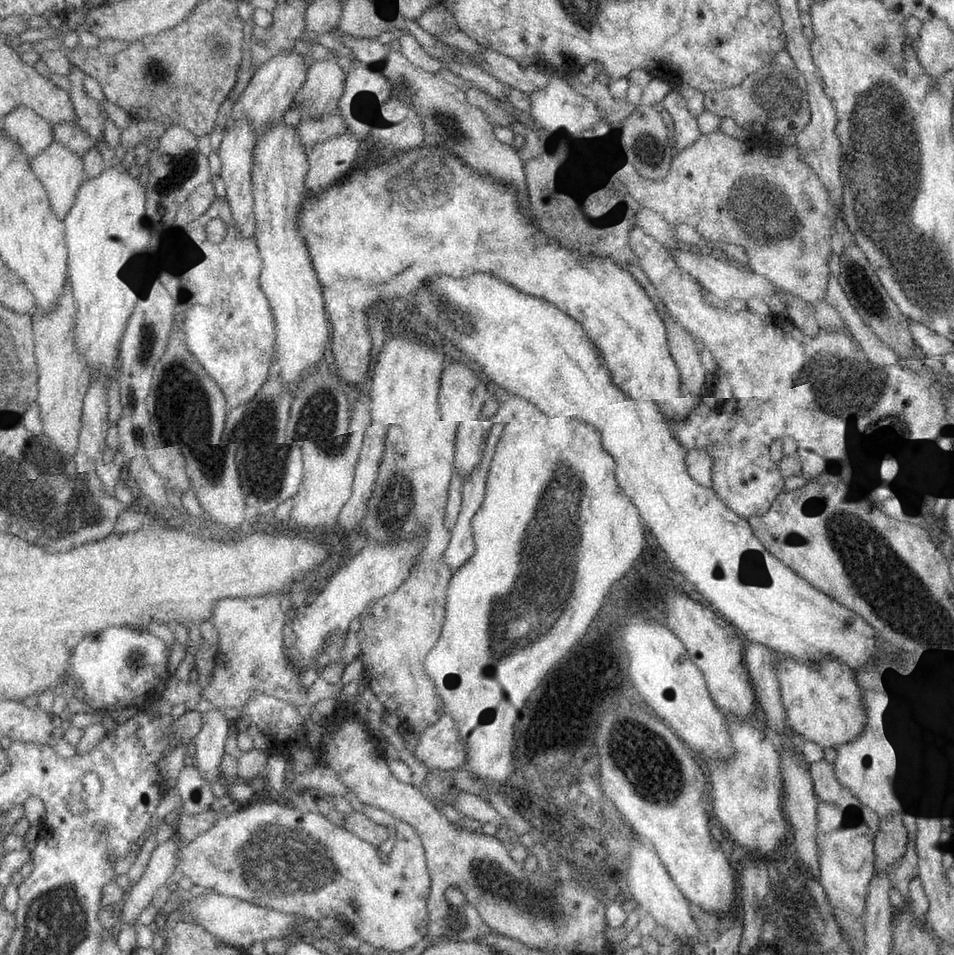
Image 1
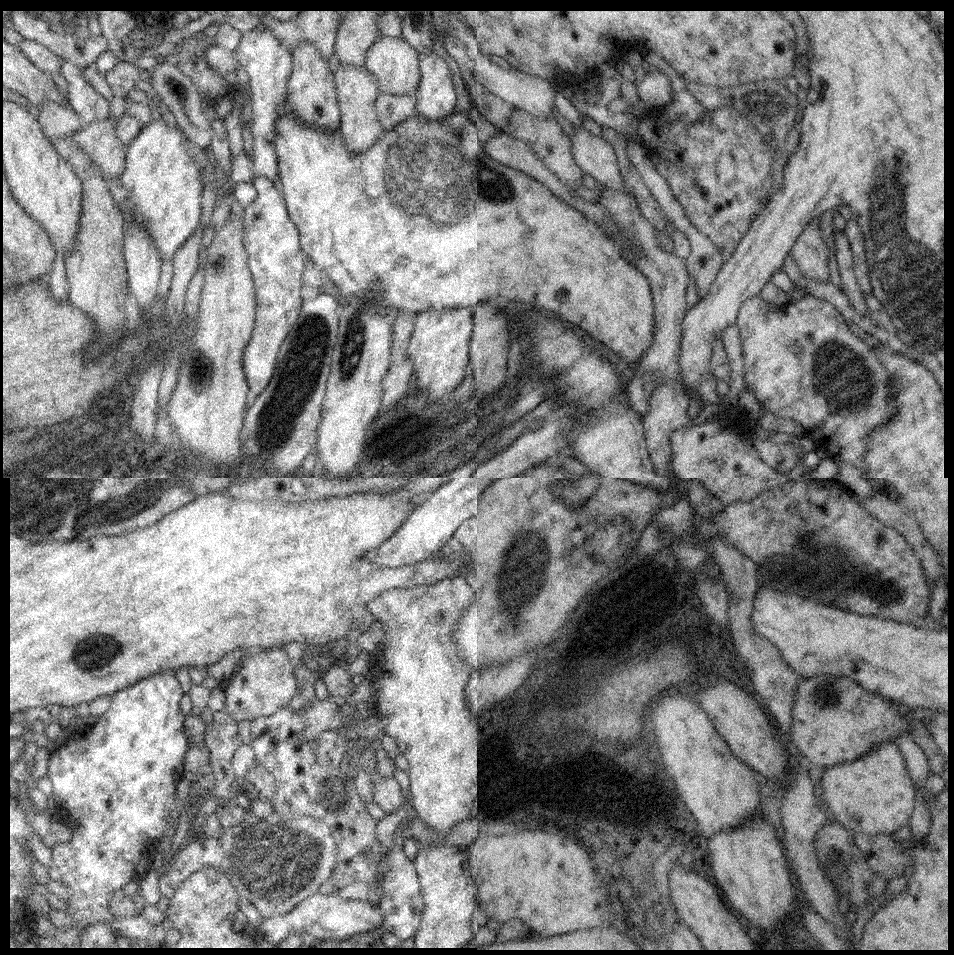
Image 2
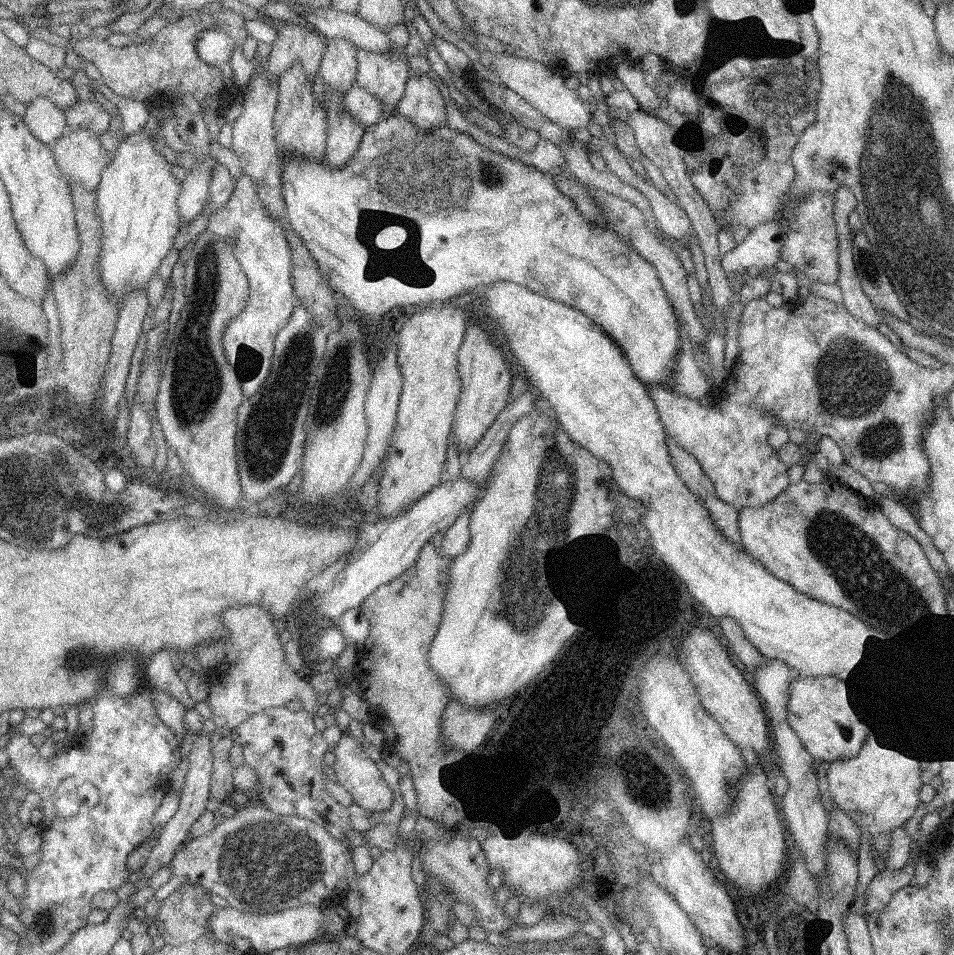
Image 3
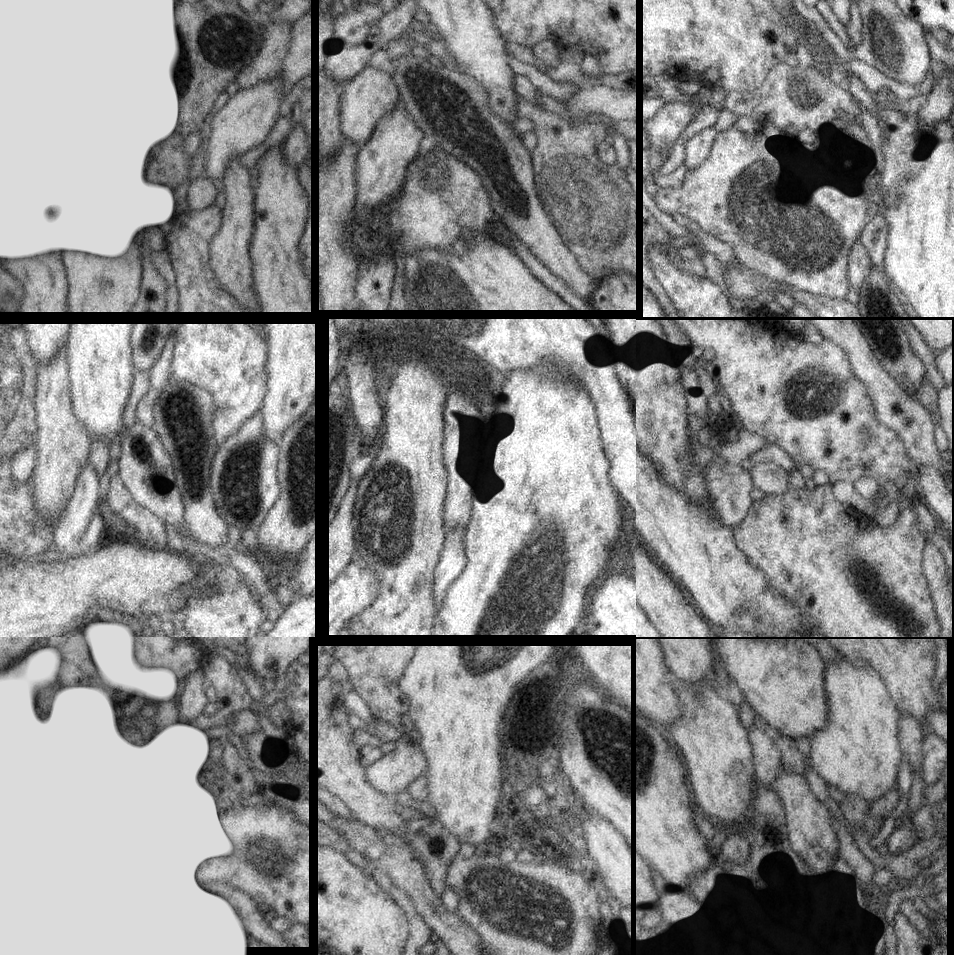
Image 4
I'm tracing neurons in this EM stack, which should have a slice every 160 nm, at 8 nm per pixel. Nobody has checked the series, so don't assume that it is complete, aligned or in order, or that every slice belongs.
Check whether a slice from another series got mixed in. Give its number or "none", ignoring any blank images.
none

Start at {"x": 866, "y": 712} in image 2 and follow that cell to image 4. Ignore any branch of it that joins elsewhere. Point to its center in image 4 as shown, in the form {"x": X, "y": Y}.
{"x": 782, "y": 680}

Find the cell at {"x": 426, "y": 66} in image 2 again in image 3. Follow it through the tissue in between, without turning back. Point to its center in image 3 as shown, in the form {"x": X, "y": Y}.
{"x": 422, "y": 103}

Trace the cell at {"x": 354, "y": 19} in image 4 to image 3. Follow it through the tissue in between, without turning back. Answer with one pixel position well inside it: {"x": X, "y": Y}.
{"x": 380, "y": 5}

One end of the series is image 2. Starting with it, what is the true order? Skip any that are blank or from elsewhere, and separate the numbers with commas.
2, 3, 1, 4

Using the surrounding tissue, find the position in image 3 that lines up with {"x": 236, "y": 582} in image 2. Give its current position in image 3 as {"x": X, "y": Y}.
{"x": 226, "y": 590}

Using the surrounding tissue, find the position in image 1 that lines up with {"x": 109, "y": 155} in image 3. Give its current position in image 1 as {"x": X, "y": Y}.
{"x": 100, "y": 156}

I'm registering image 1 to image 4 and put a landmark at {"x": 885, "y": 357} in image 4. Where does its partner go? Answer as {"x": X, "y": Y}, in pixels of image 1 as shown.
{"x": 878, "y": 357}

